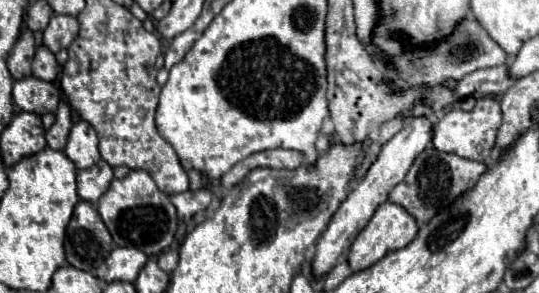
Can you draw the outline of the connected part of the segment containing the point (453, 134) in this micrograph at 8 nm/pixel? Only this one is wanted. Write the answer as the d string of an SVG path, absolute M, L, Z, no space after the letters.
M479 98L475 108L471 112L465 112L461 108L449 110L443 118L437 120L433 128L433 146L441 152L453 152L467 160L487 162L495 148L495 136L501 126L501 108L495 98Z

